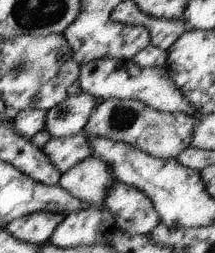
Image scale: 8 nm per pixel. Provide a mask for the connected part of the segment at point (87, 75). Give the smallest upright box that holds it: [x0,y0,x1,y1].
[77,57,197,116]

